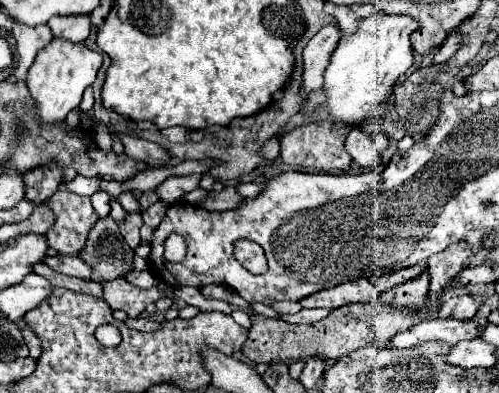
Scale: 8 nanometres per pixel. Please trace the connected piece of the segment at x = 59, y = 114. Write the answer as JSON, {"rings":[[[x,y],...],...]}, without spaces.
{"rings":[[[53,38],[35,58],[27,74],[27,86],[37,102],[37,116],[43,122],[65,120],[65,116],[79,106],[83,90],[93,84],[97,70],[103,64],[103,56],[89,50],[83,42],[69,42],[65,38]]]}

